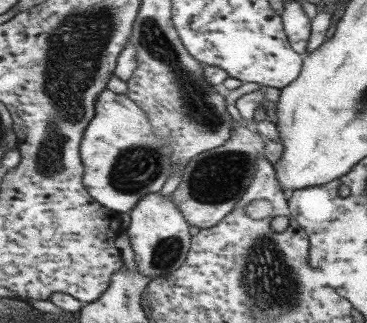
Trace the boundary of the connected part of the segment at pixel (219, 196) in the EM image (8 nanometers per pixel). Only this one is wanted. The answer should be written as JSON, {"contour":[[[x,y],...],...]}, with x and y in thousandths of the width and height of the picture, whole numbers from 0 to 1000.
{"contour":[[[684,387],[635,402],[632,424],[597,458],[523,489],[499,526],[496,560],[466,601],[520,700],[572,709],[621,672],[665,610],[703,526],[703,489],[728,464],[725,430]]]}

